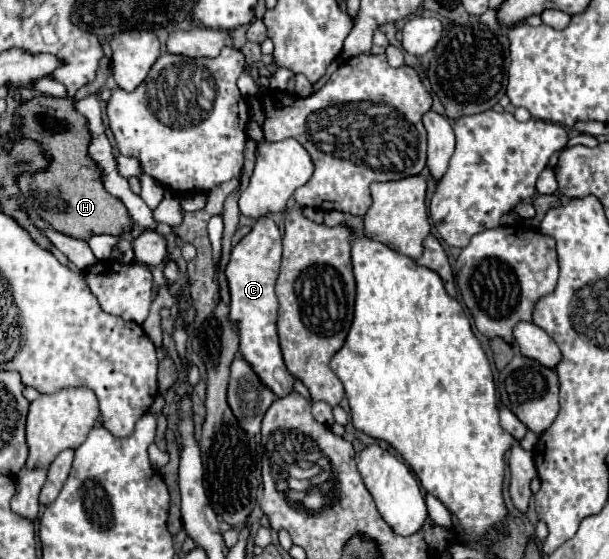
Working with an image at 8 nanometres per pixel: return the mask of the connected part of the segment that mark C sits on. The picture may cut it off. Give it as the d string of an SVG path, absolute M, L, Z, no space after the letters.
M260 217L254 225L254 229L232 249L232 257L230 263L226 267L226 277L228 277L228 285L230 285L230 319L240 323L240 353L242 357L246 357L246 361L250 361L250 365L254 365L254 371L258 373L258 377L262 377L262 381L266 381L266 385L270 385L270 389L274 391L276 397L284 397L292 391L292 383L294 377L288 373L282 353L280 353L280 343L278 343L278 333L276 333L276 319L278 319L278 299L274 293L274 283L278 279L280 273L280 255L282 255L282 235L278 231L278 227L274 225L272 219L268 217Z

